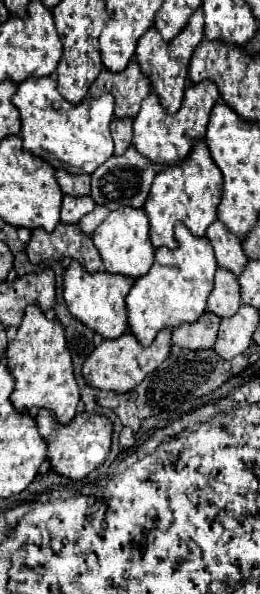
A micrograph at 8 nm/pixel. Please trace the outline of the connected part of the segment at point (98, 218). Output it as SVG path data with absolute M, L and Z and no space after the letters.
M95 206L93 212L85 214L85 218L81 218L79 228L81 228L85 234L93 234L93 230L107 218L107 214L109 214L109 208L107 208L107 206Z

